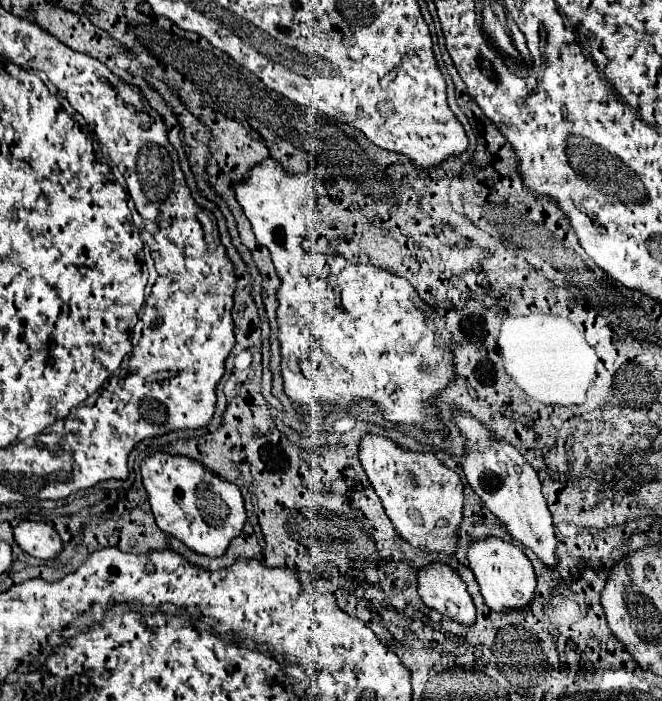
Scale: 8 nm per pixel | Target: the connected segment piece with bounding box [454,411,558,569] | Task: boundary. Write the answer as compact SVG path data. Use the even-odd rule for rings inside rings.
M456 411L454 415L460 431L468 437L468 455L462 463L462 469L466 473L470 487L478 493L484 505L506 525L506 531L512 535L514 541L520 541L524 547L532 549L546 567L554 569L558 565L558 541L554 535L552 515L540 491L536 471L510 443L494 439L494 435L478 419L460 411Z

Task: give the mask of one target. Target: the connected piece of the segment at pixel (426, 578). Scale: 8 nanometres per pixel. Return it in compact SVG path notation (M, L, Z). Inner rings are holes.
M430 565L418 575L418 593L422 601L440 615L472 627L476 623L476 607L464 581L448 565Z

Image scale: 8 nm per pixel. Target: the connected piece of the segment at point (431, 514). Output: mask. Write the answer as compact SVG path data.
M366 435L362 439L360 461L396 533L412 547L452 557L456 553L464 503L464 487L458 473L444 467L432 453L410 453L378 435Z

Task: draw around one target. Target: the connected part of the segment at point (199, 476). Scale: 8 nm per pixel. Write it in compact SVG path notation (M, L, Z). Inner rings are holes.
M154 453L142 461L142 481L148 491L156 525L198 555L222 557L230 541L240 535L246 523L240 489L234 483L218 479L194 459Z

